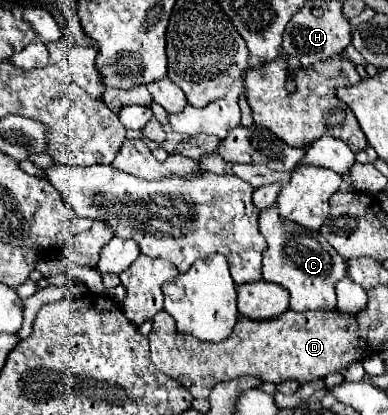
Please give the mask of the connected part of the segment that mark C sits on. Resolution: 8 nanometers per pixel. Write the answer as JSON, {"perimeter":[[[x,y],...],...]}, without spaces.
{"perimeter":[[[277,206],[261,210],[259,230],[269,244],[263,252],[263,280],[289,290],[289,308],[295,312],[337,310],[335,284],[347,276],[347,260],[339,256],[317,230],[311,232],[307,228],[299,228],[299,224],[291,224],[289,220],[279,220]]]}

